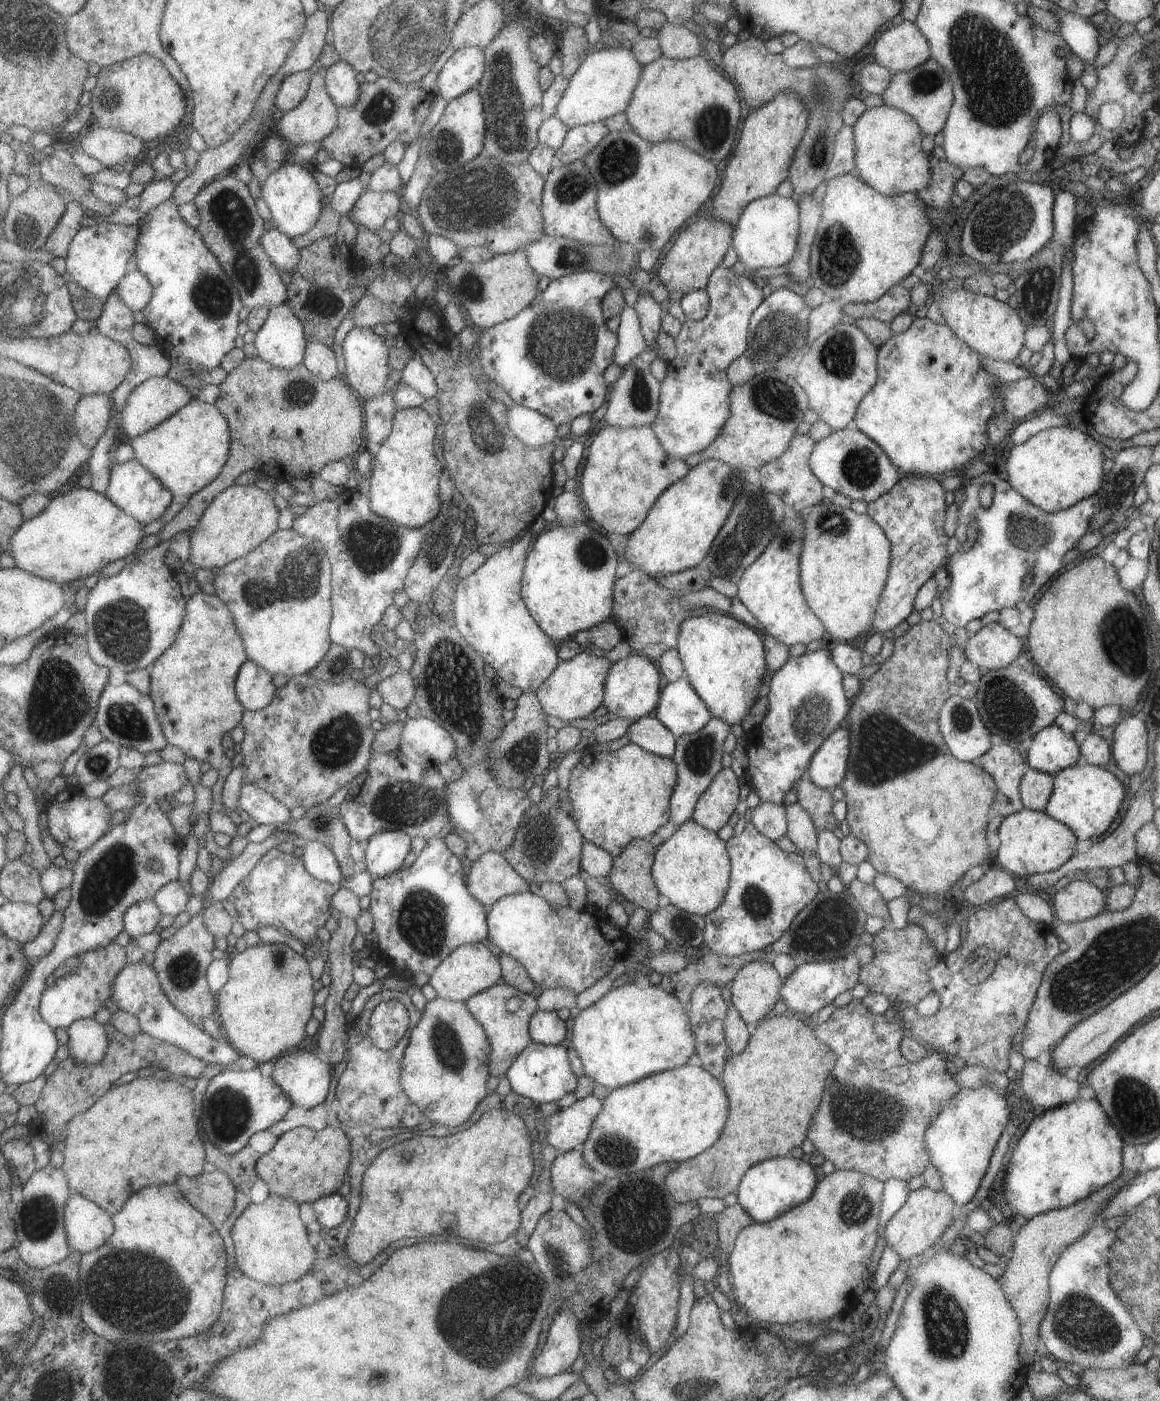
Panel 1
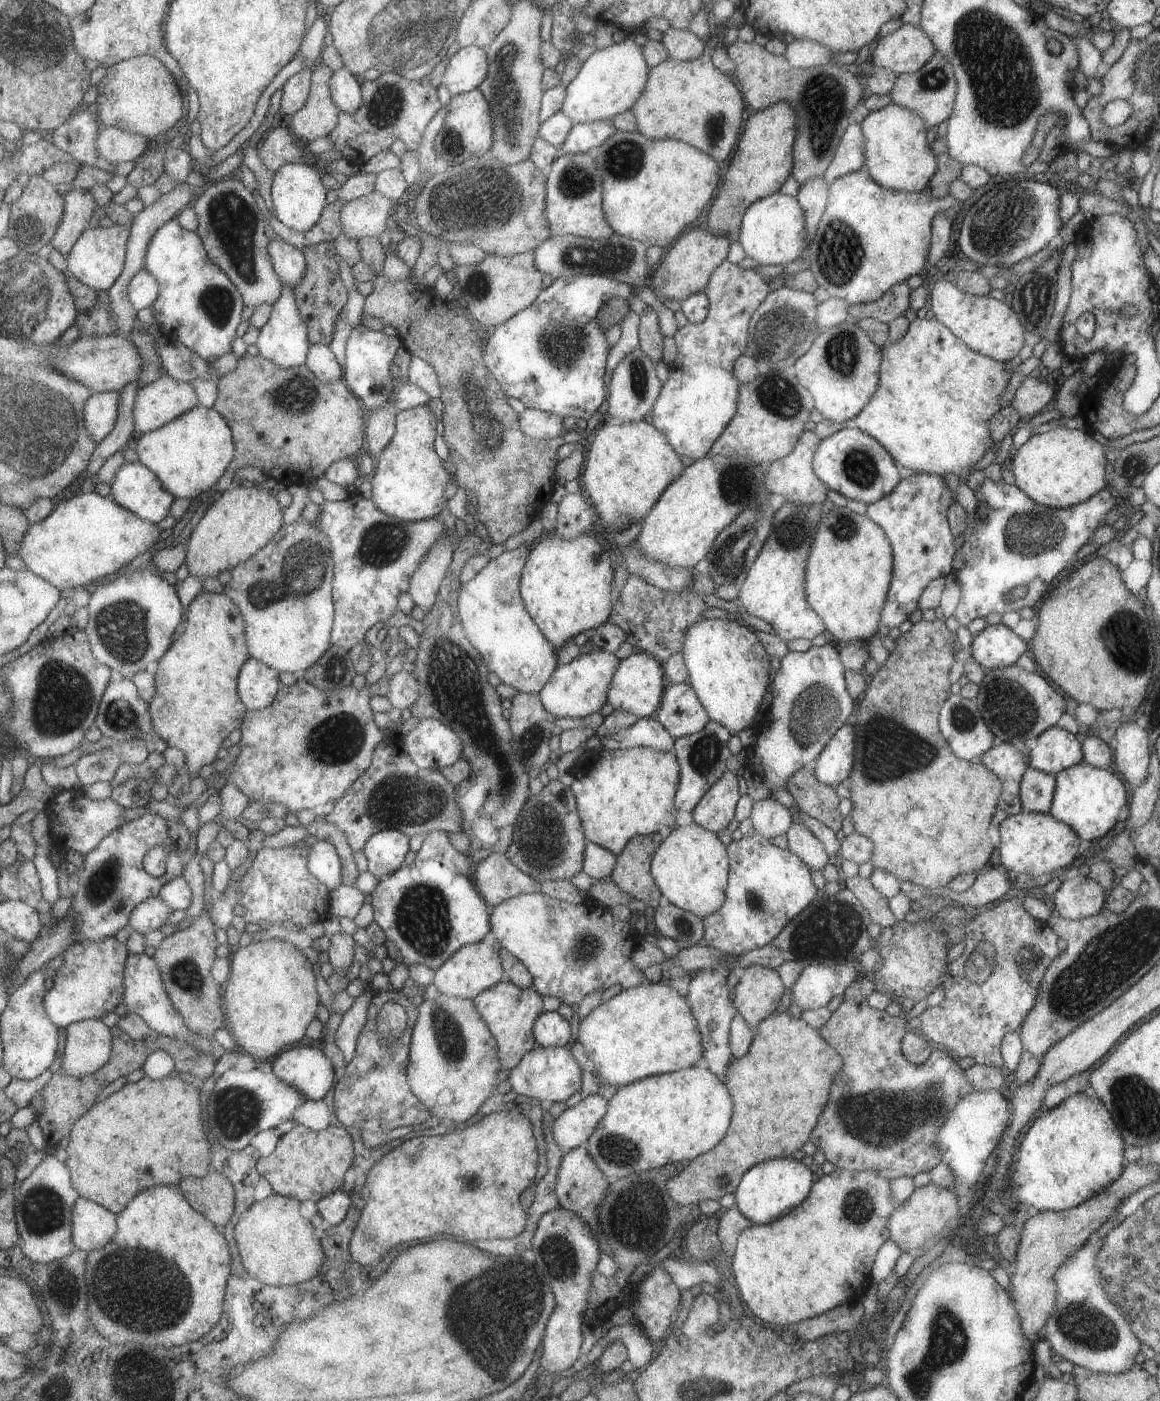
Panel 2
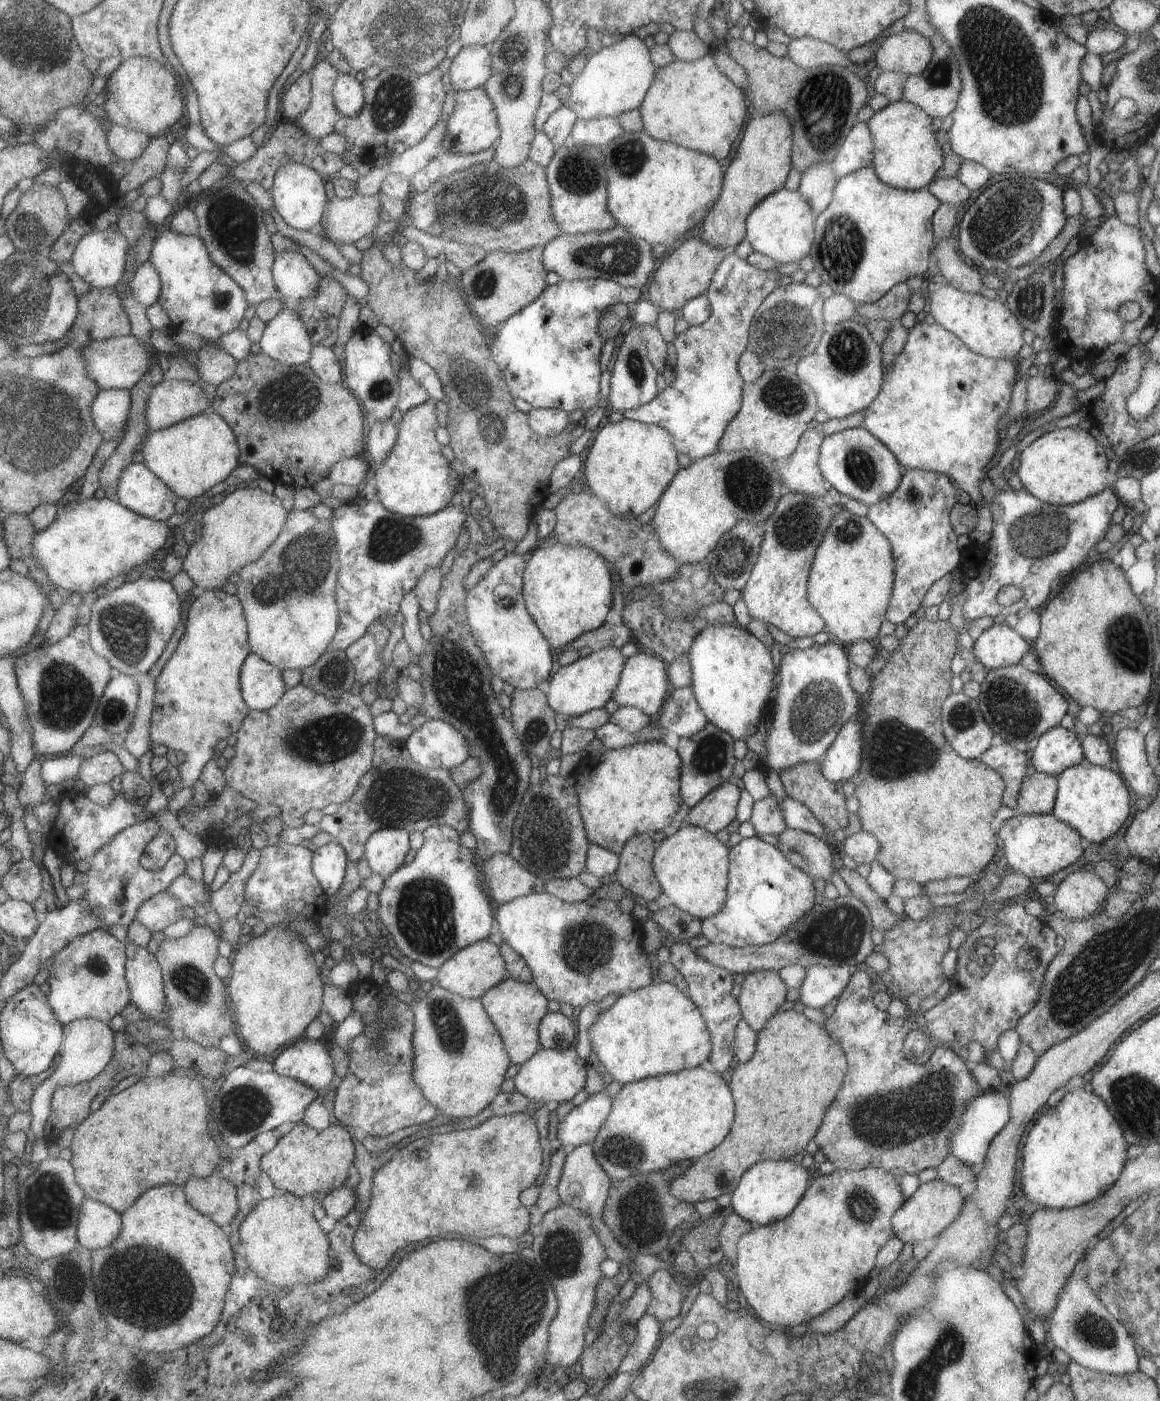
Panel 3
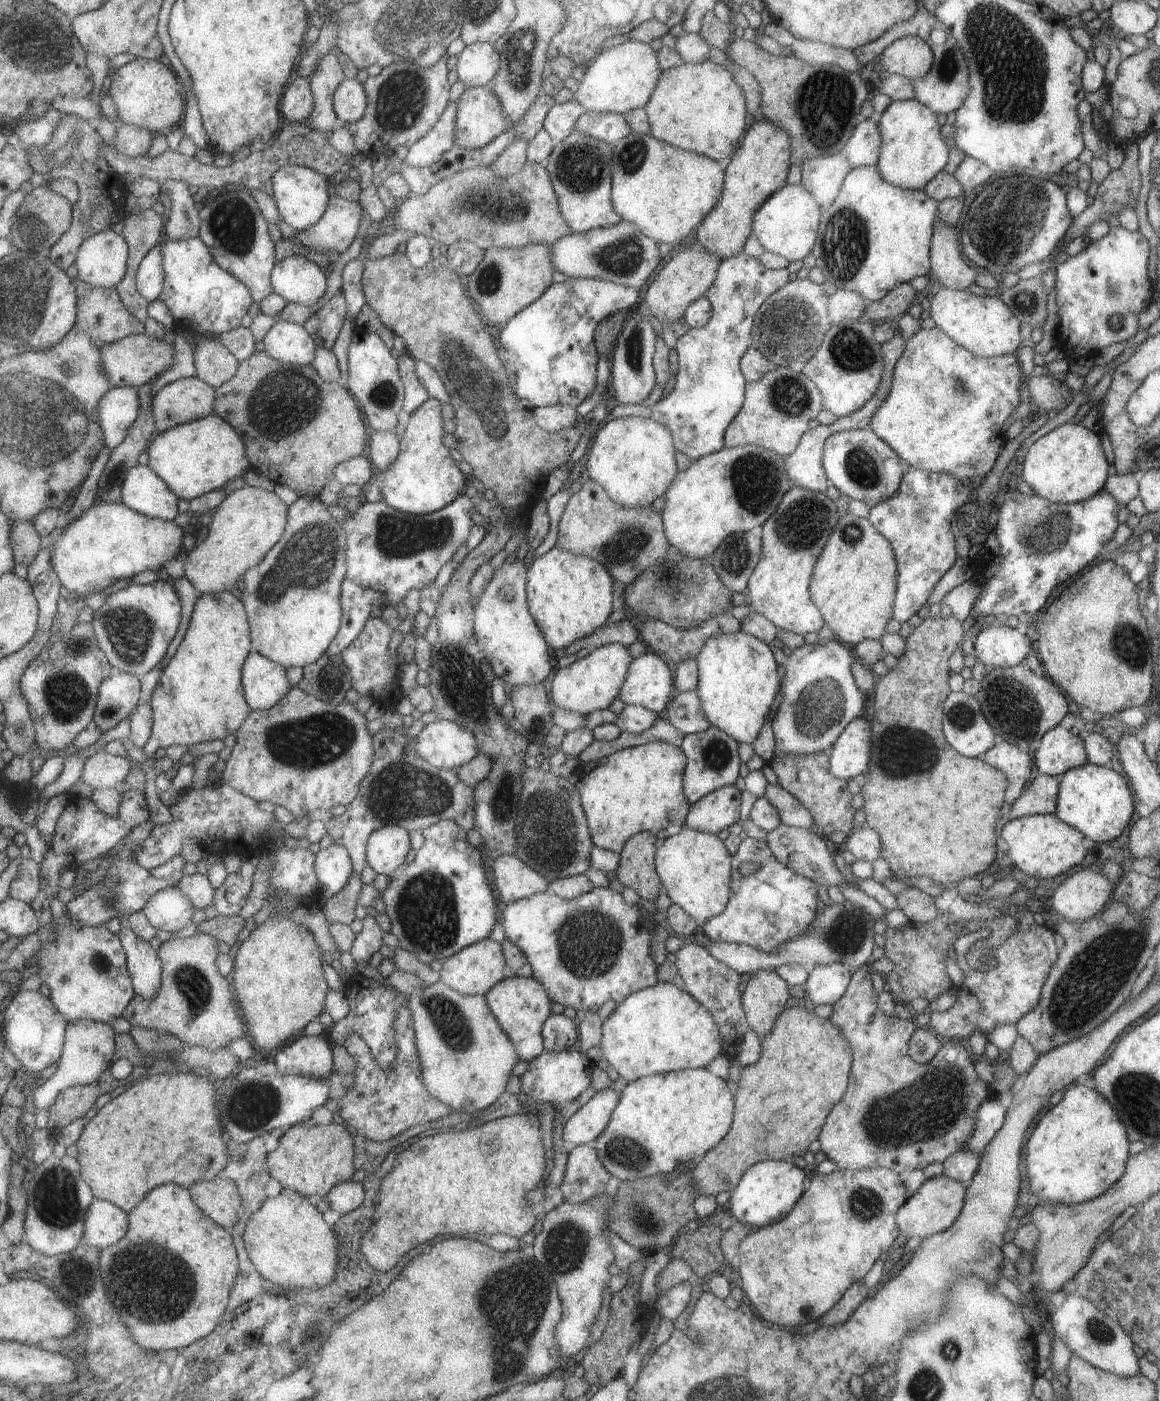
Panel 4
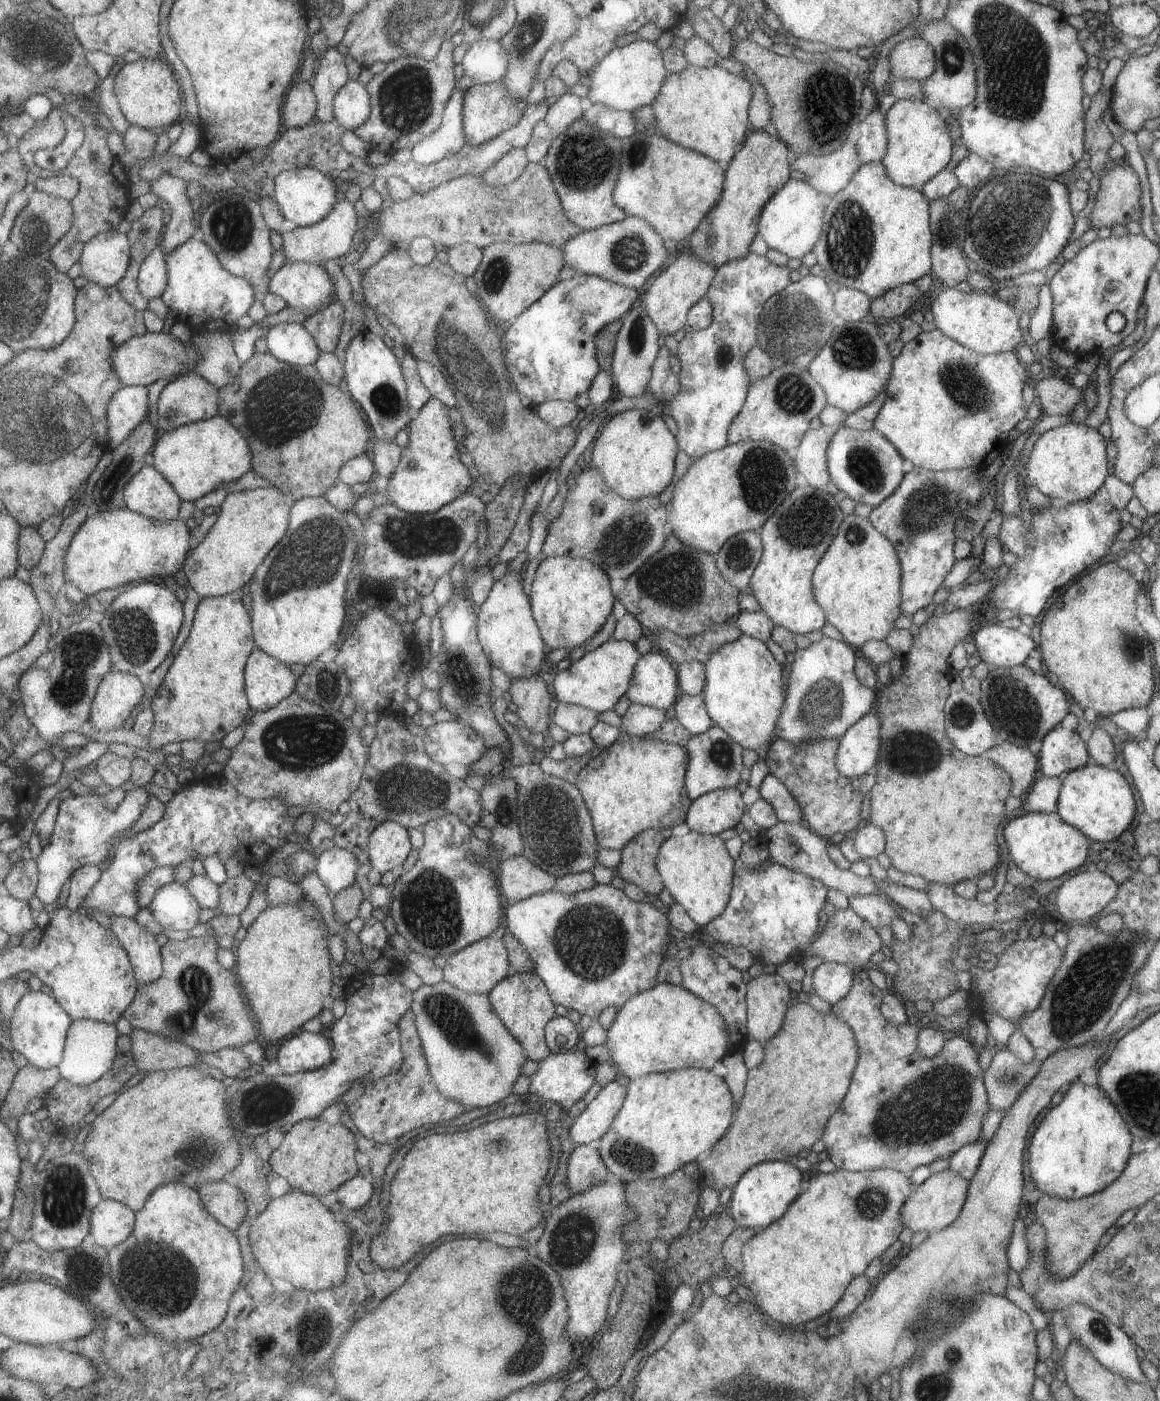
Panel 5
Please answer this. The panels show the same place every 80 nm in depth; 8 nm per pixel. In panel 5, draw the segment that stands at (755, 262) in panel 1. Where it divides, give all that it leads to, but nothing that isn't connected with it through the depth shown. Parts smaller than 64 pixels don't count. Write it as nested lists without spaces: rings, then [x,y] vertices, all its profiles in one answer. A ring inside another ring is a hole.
[[[789,180],[763,206],[759,214],[757,234],[761,236],[768,249],[775,250],[787,259],[801,259],[812,251],[819,234],[825,201],[802,180]]]

